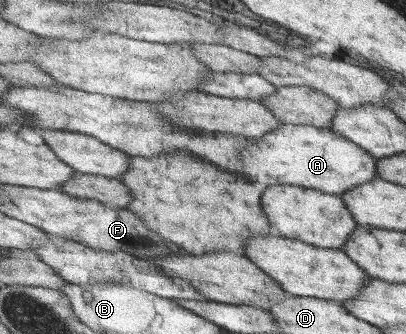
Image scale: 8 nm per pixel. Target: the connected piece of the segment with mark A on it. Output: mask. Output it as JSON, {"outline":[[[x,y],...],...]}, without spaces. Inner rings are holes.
{"outline":[[[282,123],[278,130],[253,138],[243,152],[246,178],[265,186],[290,185],[342,195],[379,176],[378,159],[356,141],[332,129]]]}

